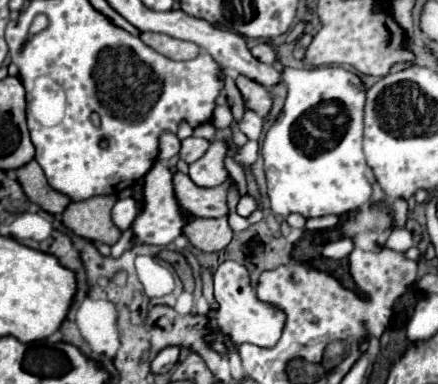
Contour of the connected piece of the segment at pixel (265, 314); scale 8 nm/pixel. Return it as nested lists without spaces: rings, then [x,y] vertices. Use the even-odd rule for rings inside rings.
[[[233,260],[223,262],[217,272],[213,274],[213,282],[215,282],[215,300],[219,302],[219,310],[217,312],[209,312],[209,326],[213,328],[213,334],[207,336],[207,340],[211,342],[211,346],[225,356],[225,346],[221,344],[221,334],[227,334],[235,344],[243,344],[243,342],[251,342],[263,348],[275,346],[277,340],[281,338],[281,330],[285,324],[285,314],[277,308],[273,308],[271,304],[259,302],[251,282],[249,282],[249,272],[243,264],[237,264]]]

